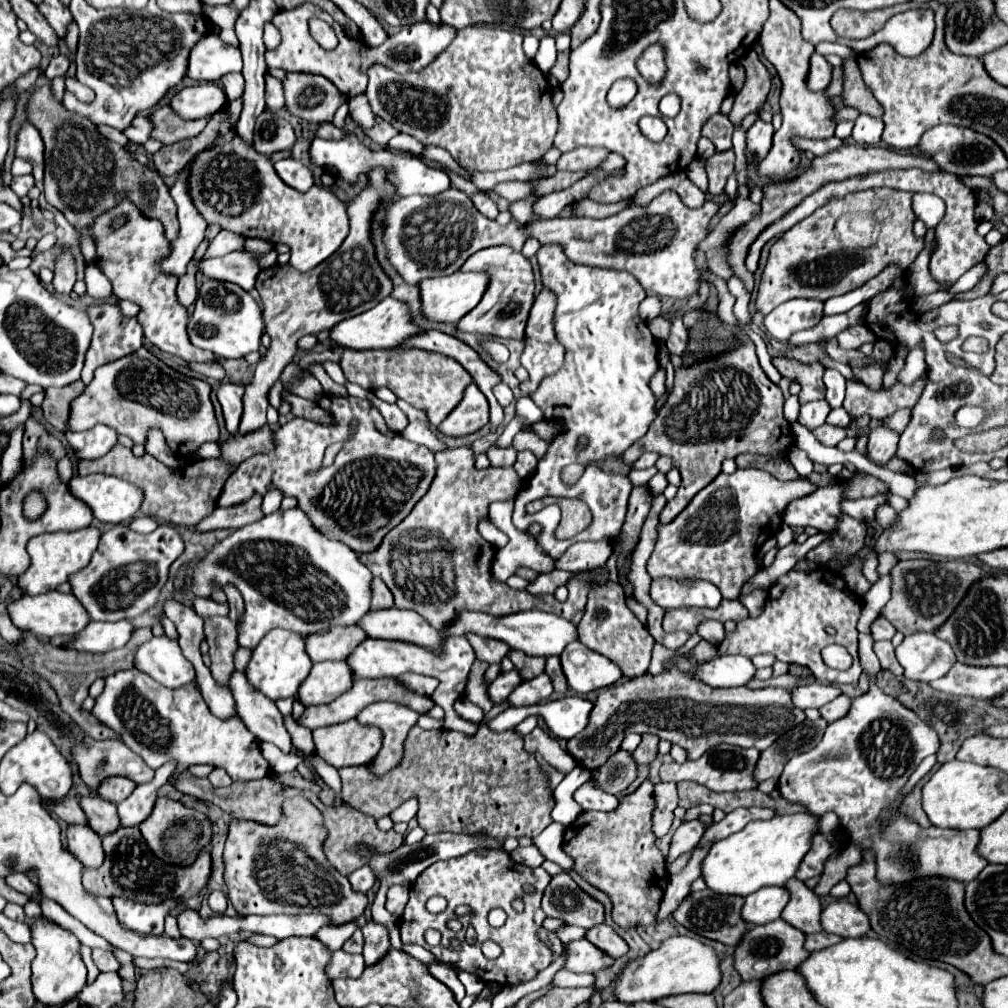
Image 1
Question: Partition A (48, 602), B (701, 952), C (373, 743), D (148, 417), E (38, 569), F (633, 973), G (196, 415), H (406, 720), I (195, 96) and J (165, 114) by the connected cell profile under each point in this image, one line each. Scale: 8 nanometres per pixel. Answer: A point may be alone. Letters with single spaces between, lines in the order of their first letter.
A
B F
C
D G
E
H
I
J

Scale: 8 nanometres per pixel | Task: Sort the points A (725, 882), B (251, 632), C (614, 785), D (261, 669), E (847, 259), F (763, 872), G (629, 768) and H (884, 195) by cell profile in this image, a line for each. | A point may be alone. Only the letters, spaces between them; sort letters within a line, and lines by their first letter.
A F
B
C G
D
E H

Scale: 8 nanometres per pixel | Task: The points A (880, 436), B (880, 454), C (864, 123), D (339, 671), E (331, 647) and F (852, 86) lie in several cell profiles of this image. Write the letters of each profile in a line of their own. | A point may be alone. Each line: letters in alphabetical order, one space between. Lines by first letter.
A B
C
D
E
F

